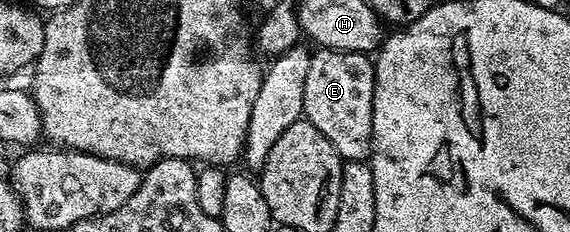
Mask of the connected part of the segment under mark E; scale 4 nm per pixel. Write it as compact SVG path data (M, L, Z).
M318 49L313 54L311 68L307 68L307 88L303 88L304 117L341 153L342 159L364 162L373 153L373 93L375 92L375 62L369 54L342 50Z

